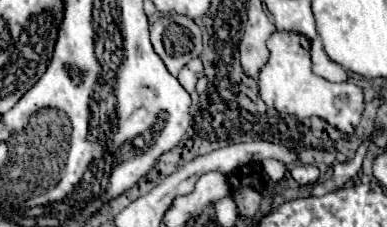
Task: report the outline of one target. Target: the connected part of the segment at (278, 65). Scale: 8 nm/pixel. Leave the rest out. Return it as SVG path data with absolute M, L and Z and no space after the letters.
M273 32L267 40L269 60L261 68L259 92L267 106L293 114L297 118L311 118L319 116L337 130L351 134L353 128L359 124L363 112L363 90L353 82L333 84L325 78L319 78L311 70L311 42L297 32Z

